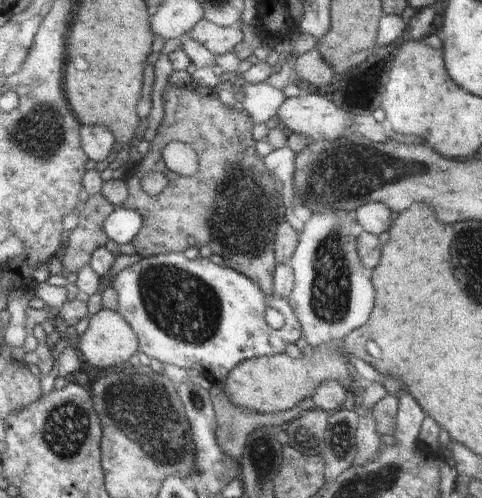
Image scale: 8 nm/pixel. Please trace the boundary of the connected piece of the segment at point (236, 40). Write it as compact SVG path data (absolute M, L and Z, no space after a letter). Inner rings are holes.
M204 18L189 32L189 36L203 44L213 55L227 55L242 41L242 31L239 26L221 27Z

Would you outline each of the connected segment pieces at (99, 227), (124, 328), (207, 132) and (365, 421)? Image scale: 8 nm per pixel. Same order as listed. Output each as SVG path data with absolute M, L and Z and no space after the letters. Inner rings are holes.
M101 193L89 196L82 209L77 212L80 218L80 225L73 232L69 244L64 249L64 256L61 257L62 268L65 272L77 273L83 266L89 265L93 250L98 246L104 246L108 240L108 236L105 233L104 220L114 209L115 207Z
M101 309L90 316L89 326L81 334L76 347L82 359L88 360L89 365L104 373L118 366L127 365L128 359L138 350L138 341L135 329L118 311Z
M193 80L184 87L174 87L168 82L164 90L162 97L165 115L149 144L149 151L137 167L126 167L123 178L128 185L129 195L122 208L136 211L143 218L139 233L131 240L136 253L151 257L177 253L190 246L210 246L214 254L222 256L226 266L243 273L251 281L255 281L264 293L271 295L272 272L275 272L274 266L278 266L278 261L274 260L274 234L278 226L278 204L274 196L277 184L274 184L274 177L265 162L256 156L252 140L252 119L244 110L239 112L234 107L224 105L212 88L200 86ZM174 141L189 144L197 152L200 170L195 175L181 177L165 165L161 150ZM149 172L162 173L169 180L169 183L154 196L148 196L141 185L144 175Z
M373 415L359 416L359 423L355 432L357 438L357 453L351 466L360 466L374 460L382 450L382 442L378 429L374 426Z

